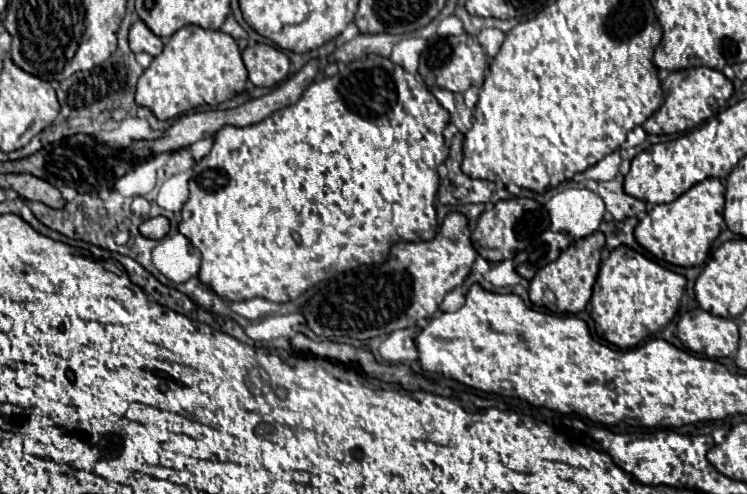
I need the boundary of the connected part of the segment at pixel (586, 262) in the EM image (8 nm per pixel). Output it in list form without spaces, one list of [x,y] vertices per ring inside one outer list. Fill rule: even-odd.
[[[594,232],[586,238],[574,240],[558,260],[550,262],[542,270],[536,272],[536,276],[530,282],[530,300],[532,304],[546,306],[552,312],[570,312],[576,314],[586,308],[590,296],[592,296],[592,286],[600,268],[600,254],[605,247],[605,236],[602,232]]]

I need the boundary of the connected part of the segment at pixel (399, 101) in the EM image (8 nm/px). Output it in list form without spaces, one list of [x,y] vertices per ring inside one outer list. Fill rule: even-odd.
[[[368,56],[364,60],[354,60],[346,64],[336,76],[312,82],[296,104],[274,112],[272,116],[264,118],[258,124],[246,128],[224,126],[214,136],[214,146],[210,154],[204,156],[200,162],[196,162],[196,166],[192,168],[194,174],[190,178],[190,198],[182,208],[182,220],[178,224],[178,230],[202,254],[202,264],[198,272],[200,282],[210,286],[212,292],[216,292],[222,300],[228,302],[240,302],[250,298],[288,302],[300,296],[310,286],[318,284],[320,280],[336,276],[344,270],[356,268],[360,264],[381,264],[386,260],[390,246],[396,242],[432,240],[438,230],[436,210],[434,210],[434,200],[438,192],[436,170],[449,156],[448,146],[444,144],[442,138],[442,132],[449,123],[449,118],[449,113],[440,106],[434,94],[426,90],[424,82],[418,82],[416,76],[408,74],[402,66],[396,66],[392,60],[384,56]]]

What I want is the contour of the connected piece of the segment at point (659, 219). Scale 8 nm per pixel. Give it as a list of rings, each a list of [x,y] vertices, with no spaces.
[[[706,178],[704,182],[692,186],[680,198],[670,204],[658,204],[638,222],[634,230],[636,242],[646,248],[658,260],[674,266],[702,266],[710,254],[712,242],[720,234],[724,212],[724,186],[716,178]]]

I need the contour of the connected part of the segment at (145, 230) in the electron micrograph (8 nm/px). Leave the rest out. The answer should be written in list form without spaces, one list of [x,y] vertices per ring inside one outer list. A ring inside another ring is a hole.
[[[158,216],[158,218],[152,218],[152,220],[146,220],[142,226],[140,226],[140,232],[142,236],[146,238],[154,238],[154,240],[160,240],[166,236],[170,224],[164,216]]]

